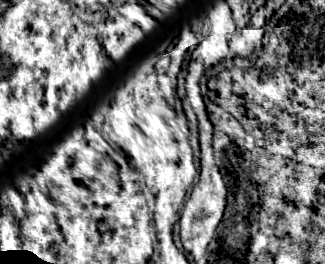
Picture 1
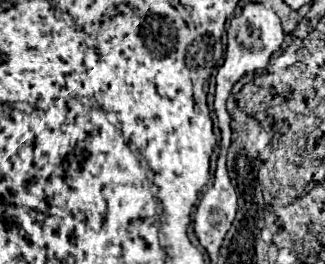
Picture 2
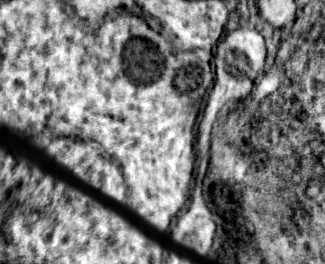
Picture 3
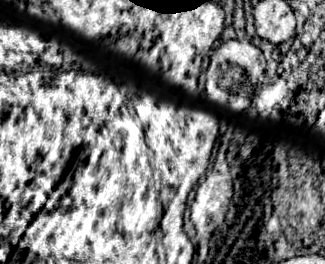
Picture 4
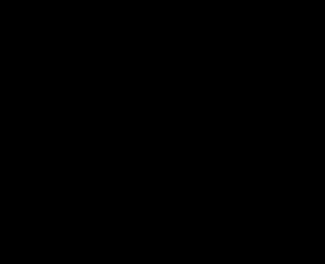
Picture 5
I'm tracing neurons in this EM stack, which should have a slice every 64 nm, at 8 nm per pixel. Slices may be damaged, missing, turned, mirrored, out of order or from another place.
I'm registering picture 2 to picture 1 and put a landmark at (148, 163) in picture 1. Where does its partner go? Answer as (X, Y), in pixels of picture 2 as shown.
(159, 170)

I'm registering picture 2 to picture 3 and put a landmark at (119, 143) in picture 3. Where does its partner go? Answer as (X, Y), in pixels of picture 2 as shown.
(138, 120)

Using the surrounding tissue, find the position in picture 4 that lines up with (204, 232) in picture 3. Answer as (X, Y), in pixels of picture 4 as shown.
(220, 200)

